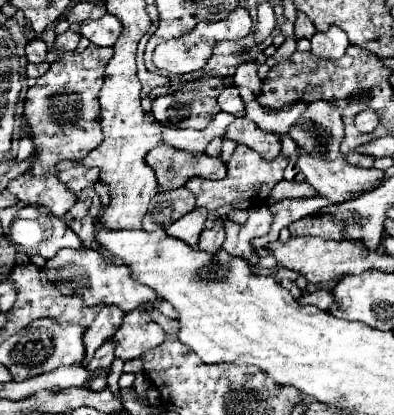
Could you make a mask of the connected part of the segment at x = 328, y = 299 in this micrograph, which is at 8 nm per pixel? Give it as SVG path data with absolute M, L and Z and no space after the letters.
M316 290L316 292L308 292L306 296L302 296L298 302L302 304L312 304L320 310L328 310L330 304L334 302L334 296L328 292L328 290Z

